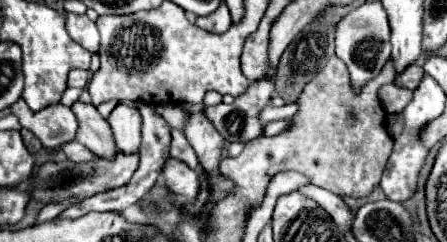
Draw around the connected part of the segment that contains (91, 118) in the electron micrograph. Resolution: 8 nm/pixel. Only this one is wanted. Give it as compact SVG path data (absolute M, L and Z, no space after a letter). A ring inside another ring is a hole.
M79 100L71 106L71 110L79 122L75 140L87 146L93 154L99 154L103 158L113 158L117 150L111 136L111 128L107 120L97 112L97 108L93 104L85 104Z

